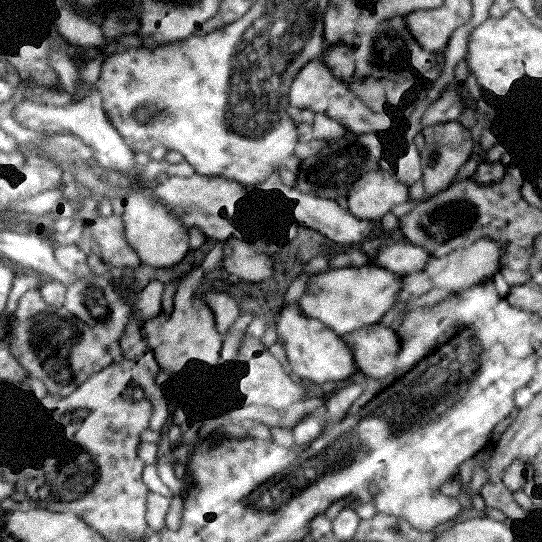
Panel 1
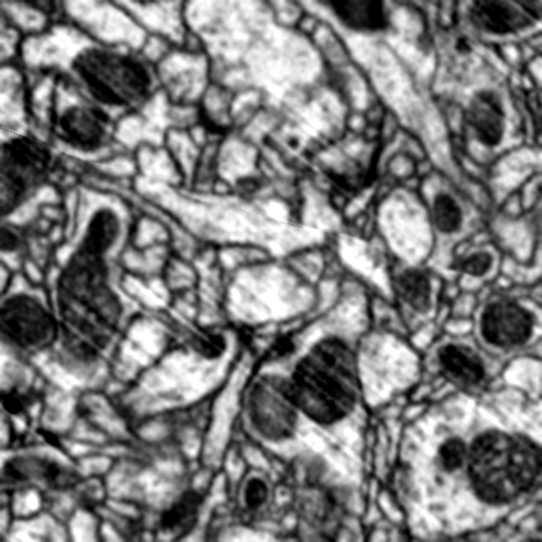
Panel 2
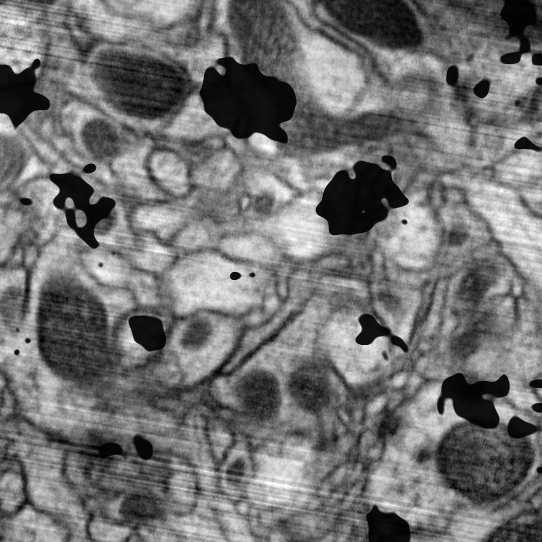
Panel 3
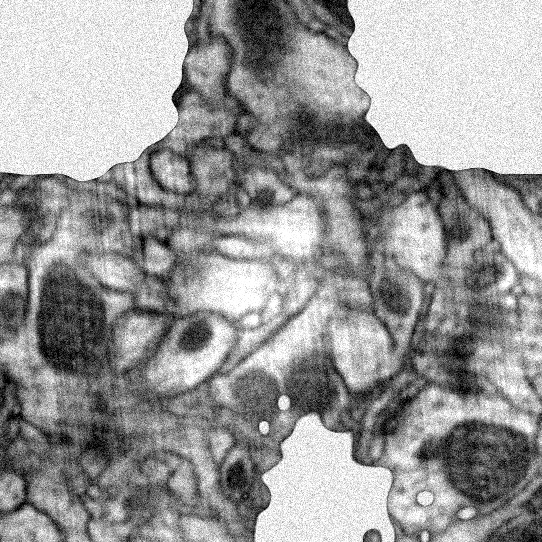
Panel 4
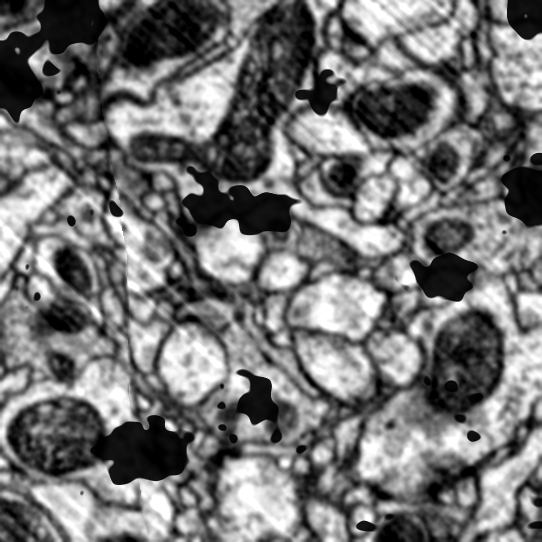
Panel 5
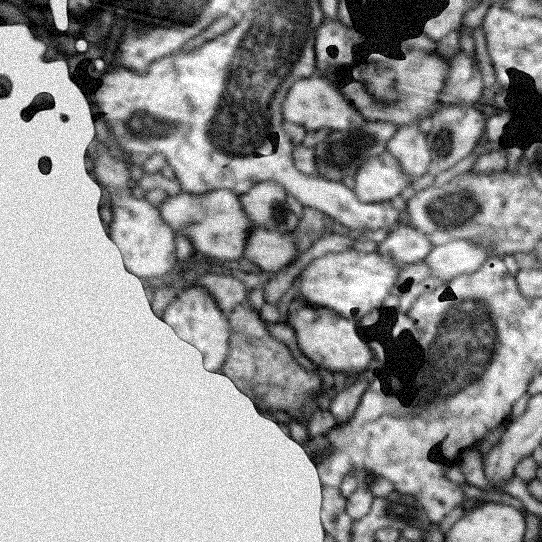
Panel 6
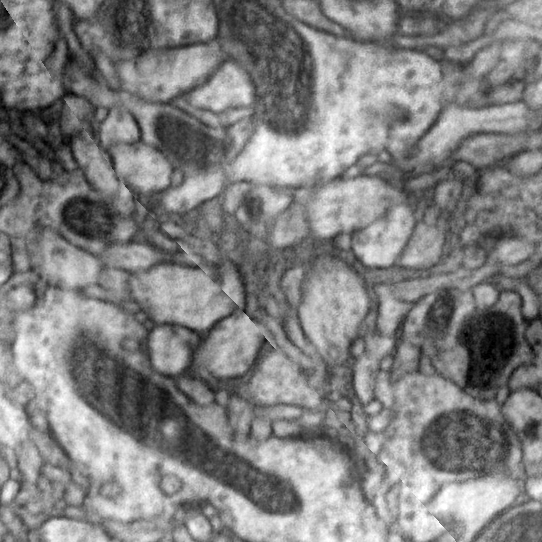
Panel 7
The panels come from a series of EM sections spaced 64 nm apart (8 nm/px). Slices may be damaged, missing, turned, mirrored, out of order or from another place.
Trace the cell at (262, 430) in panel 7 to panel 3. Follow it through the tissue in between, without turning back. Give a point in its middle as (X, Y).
(235, 471)

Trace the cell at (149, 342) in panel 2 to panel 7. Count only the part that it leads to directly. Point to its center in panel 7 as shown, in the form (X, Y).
(173, 350)

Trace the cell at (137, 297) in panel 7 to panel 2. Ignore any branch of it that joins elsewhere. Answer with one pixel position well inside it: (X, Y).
(270, 292)

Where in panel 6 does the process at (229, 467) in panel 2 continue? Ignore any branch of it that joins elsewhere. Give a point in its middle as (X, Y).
(319, 422)

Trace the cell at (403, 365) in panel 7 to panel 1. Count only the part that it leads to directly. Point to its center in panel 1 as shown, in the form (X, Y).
(132, 347)

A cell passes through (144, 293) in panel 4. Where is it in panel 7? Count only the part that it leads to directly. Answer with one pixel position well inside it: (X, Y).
(115, 281)

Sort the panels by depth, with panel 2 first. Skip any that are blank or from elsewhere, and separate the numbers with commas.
2, 4, 3, 5, 6, 1, 7

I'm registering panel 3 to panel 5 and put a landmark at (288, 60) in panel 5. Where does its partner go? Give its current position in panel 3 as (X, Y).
(253, 37)

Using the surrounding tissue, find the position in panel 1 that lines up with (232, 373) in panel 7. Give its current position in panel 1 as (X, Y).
(310, 374)

